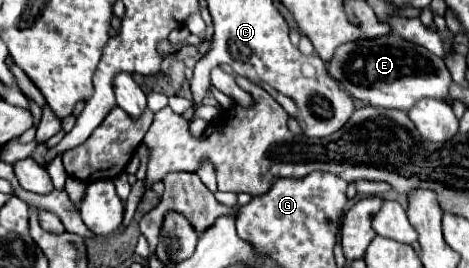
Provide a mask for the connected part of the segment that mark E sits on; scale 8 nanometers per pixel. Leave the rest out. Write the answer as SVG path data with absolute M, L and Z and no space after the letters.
M391 34L379 38L361 36L355 42L343 44L329 62L329 74L353 98L365 104L397 108L403 112L409 112L415 102L423 98L435 98L445 102L449 98L449 86L453 84L451 72L445 66L443 58L437 58L433 52L427 52L427 48L419 44Z

